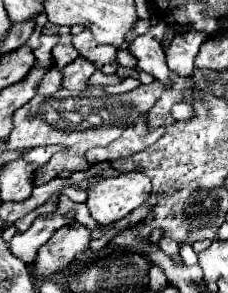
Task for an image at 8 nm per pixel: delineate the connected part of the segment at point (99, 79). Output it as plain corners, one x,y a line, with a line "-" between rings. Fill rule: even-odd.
94,71
94,75
88,79
88,85
116,85
122,79
118,75
104,75
100,71

